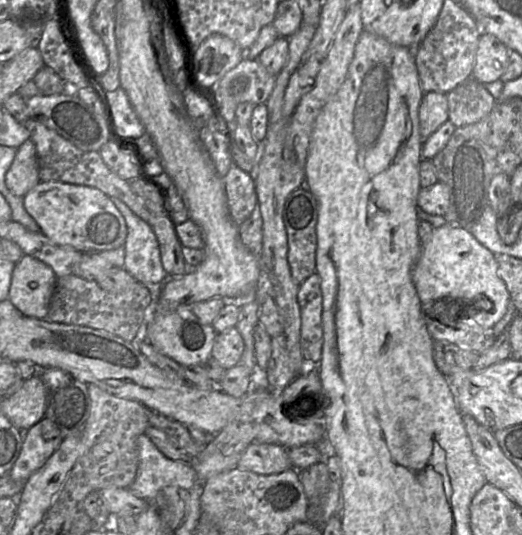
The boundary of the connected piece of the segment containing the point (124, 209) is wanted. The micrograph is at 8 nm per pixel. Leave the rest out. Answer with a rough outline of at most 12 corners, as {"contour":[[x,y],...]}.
{"contour":[[111,200],[127,227],[122,268],[141,284],[167,277],[152,228]]}

